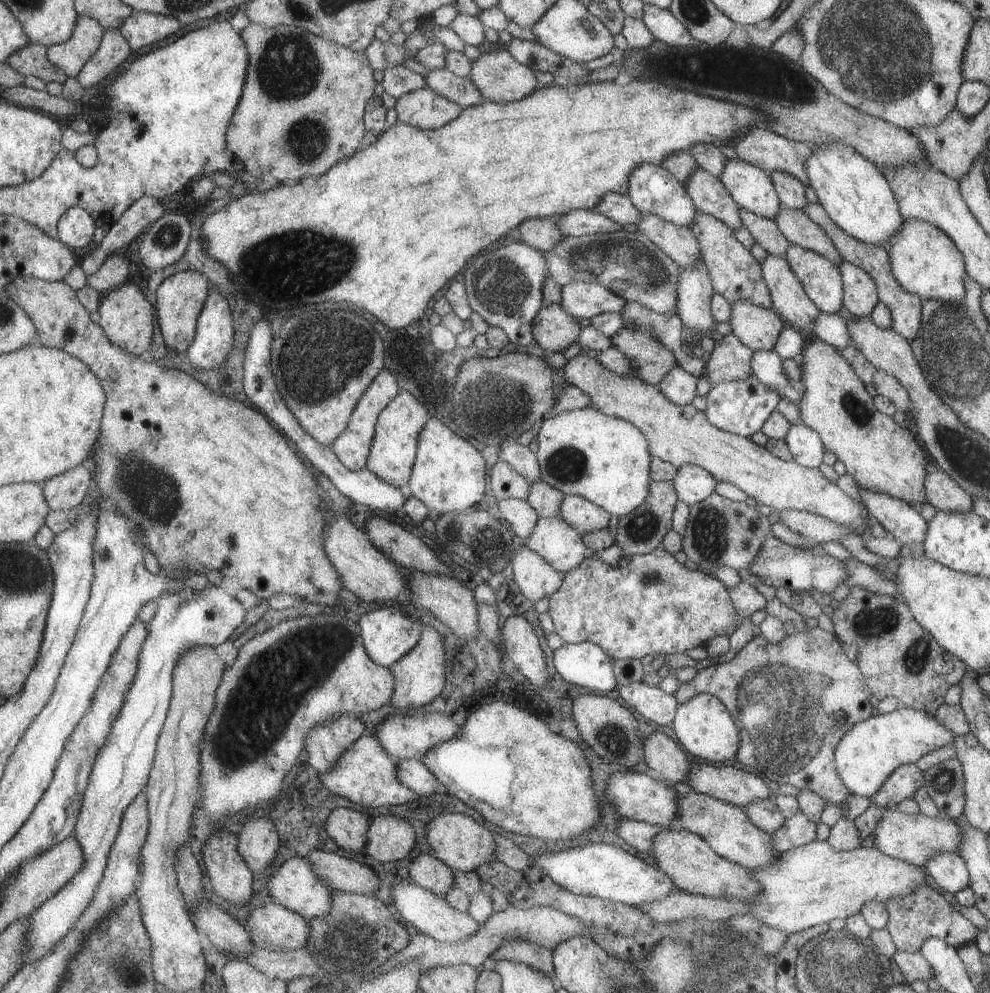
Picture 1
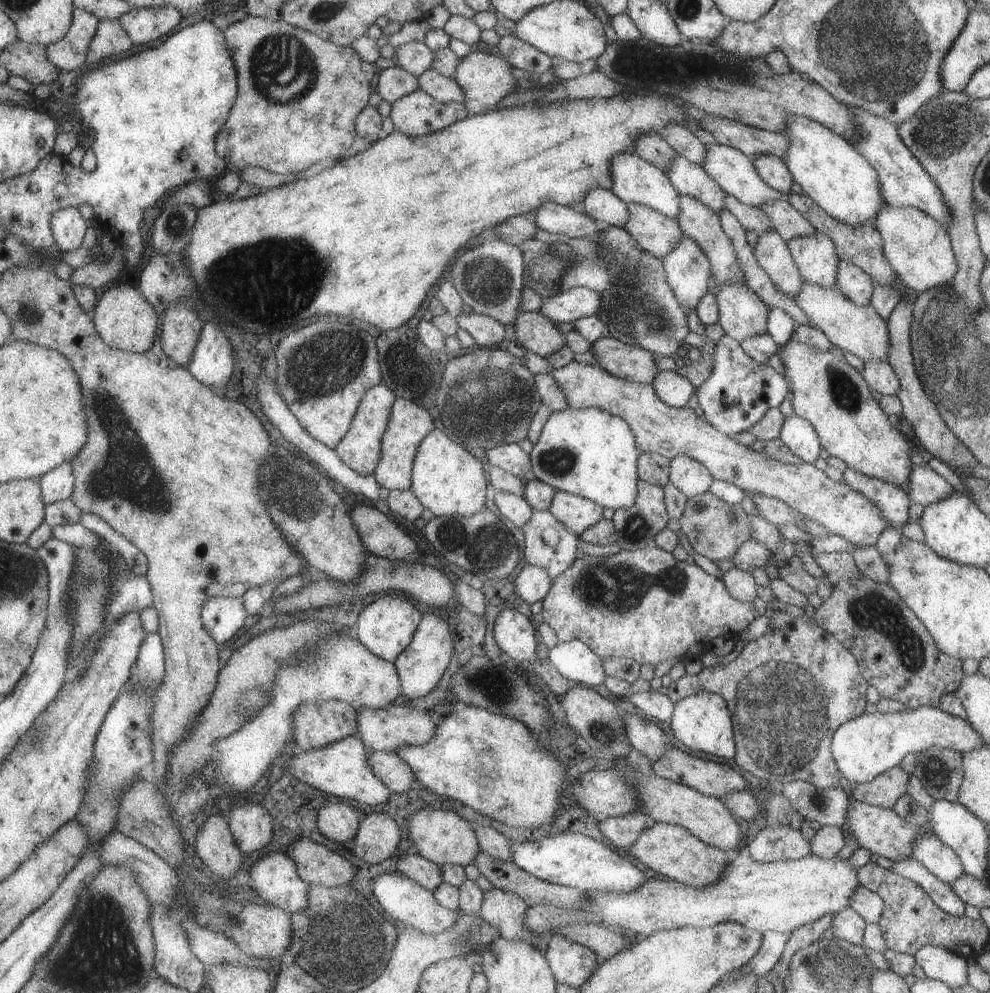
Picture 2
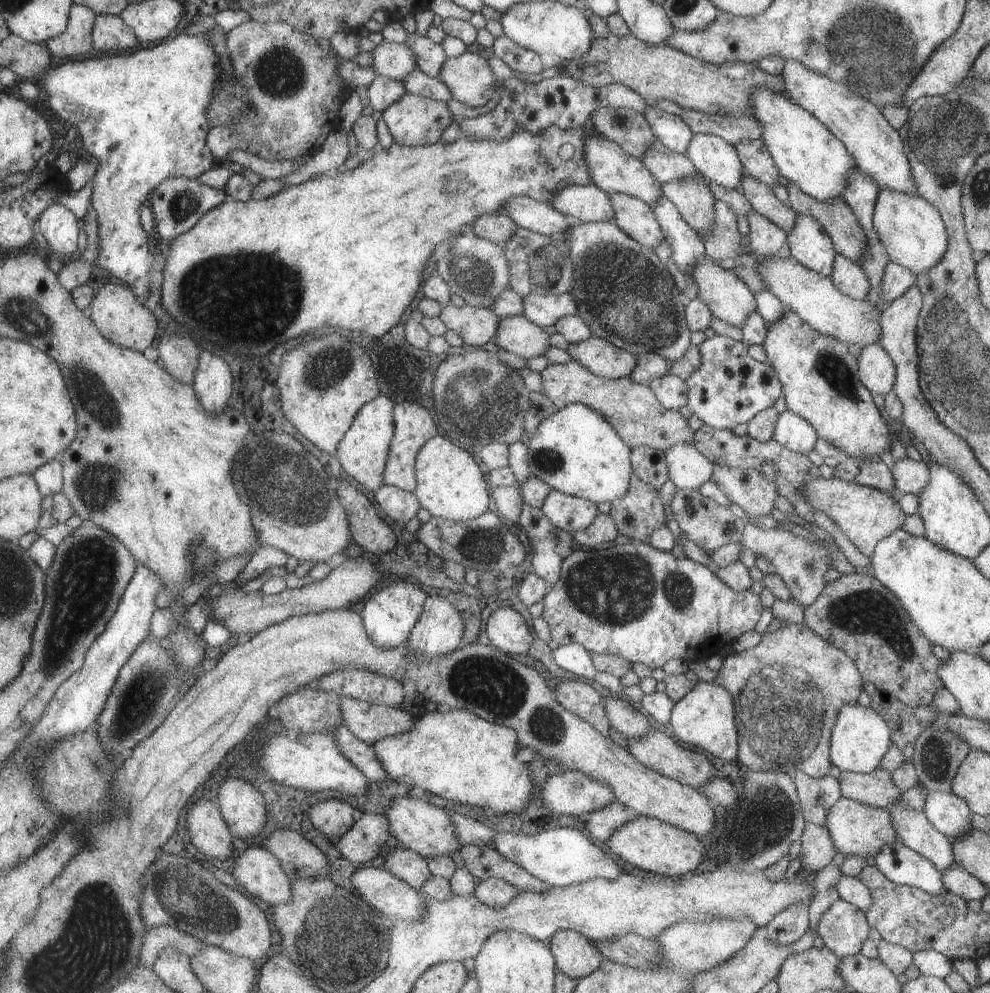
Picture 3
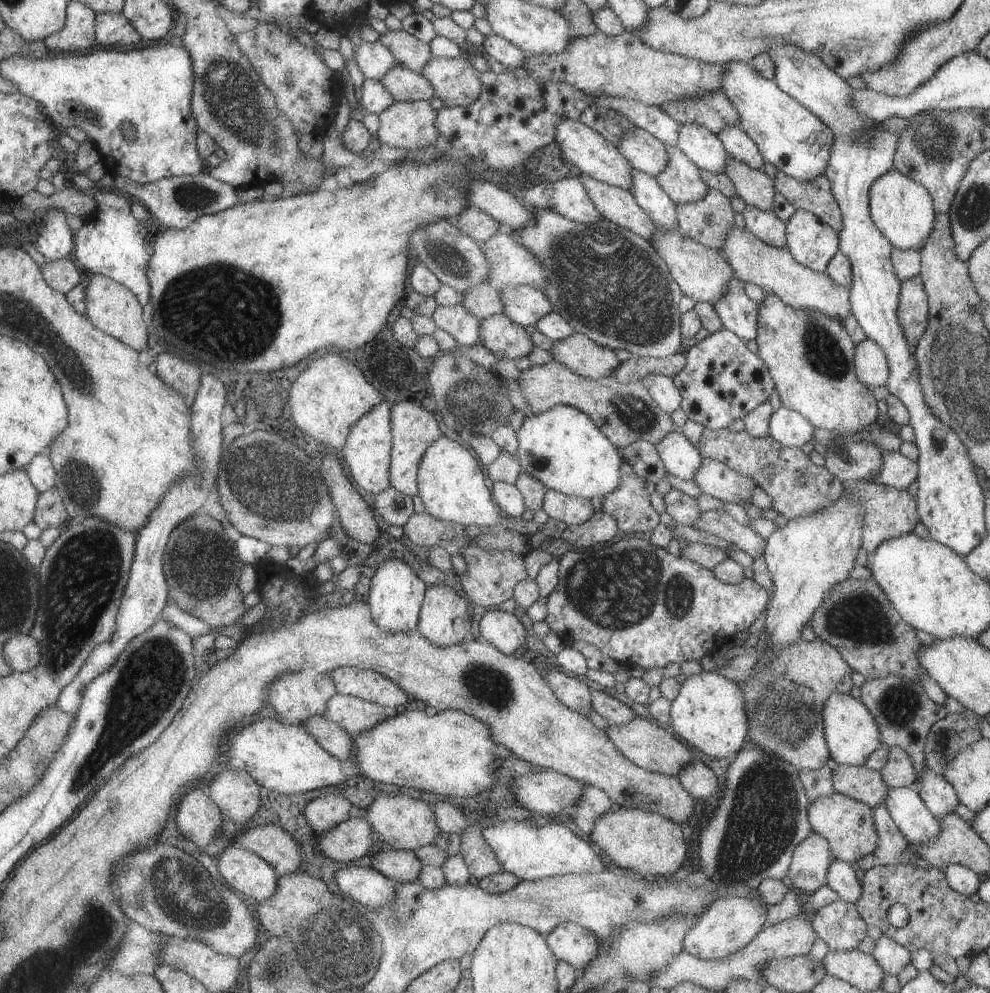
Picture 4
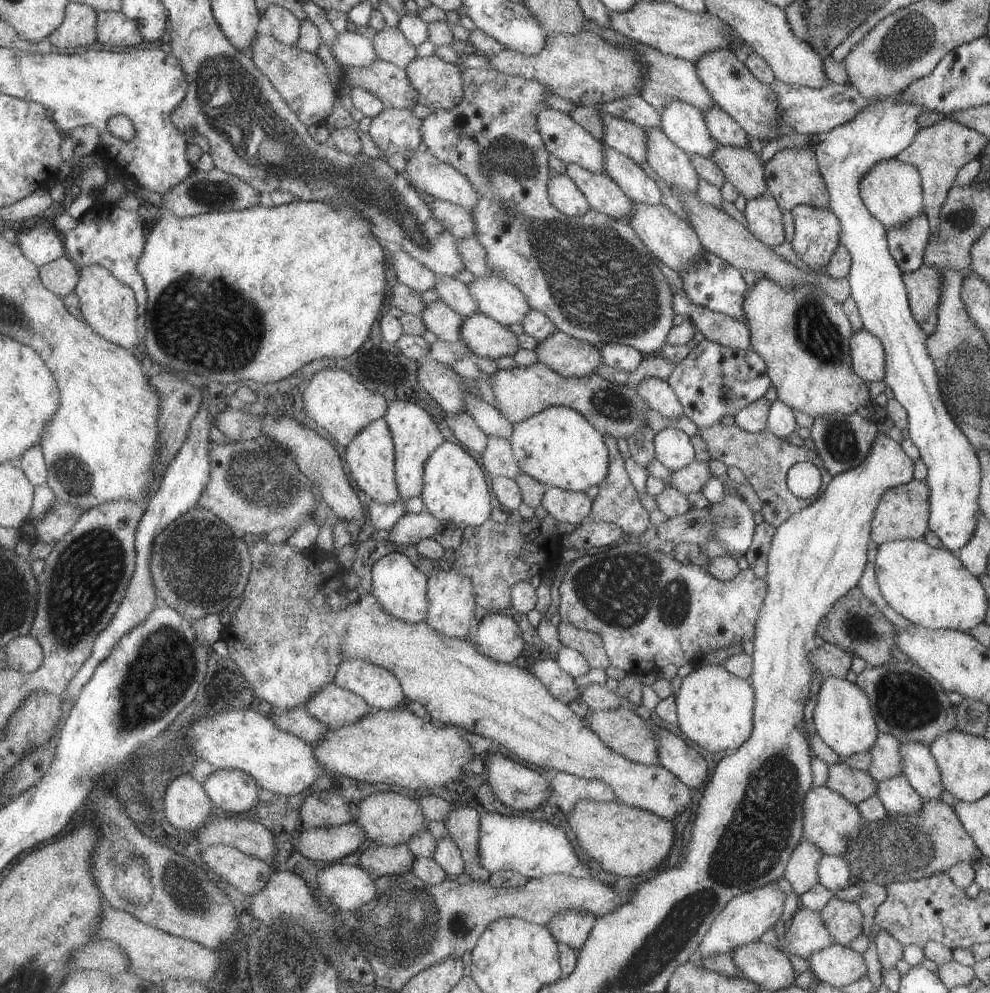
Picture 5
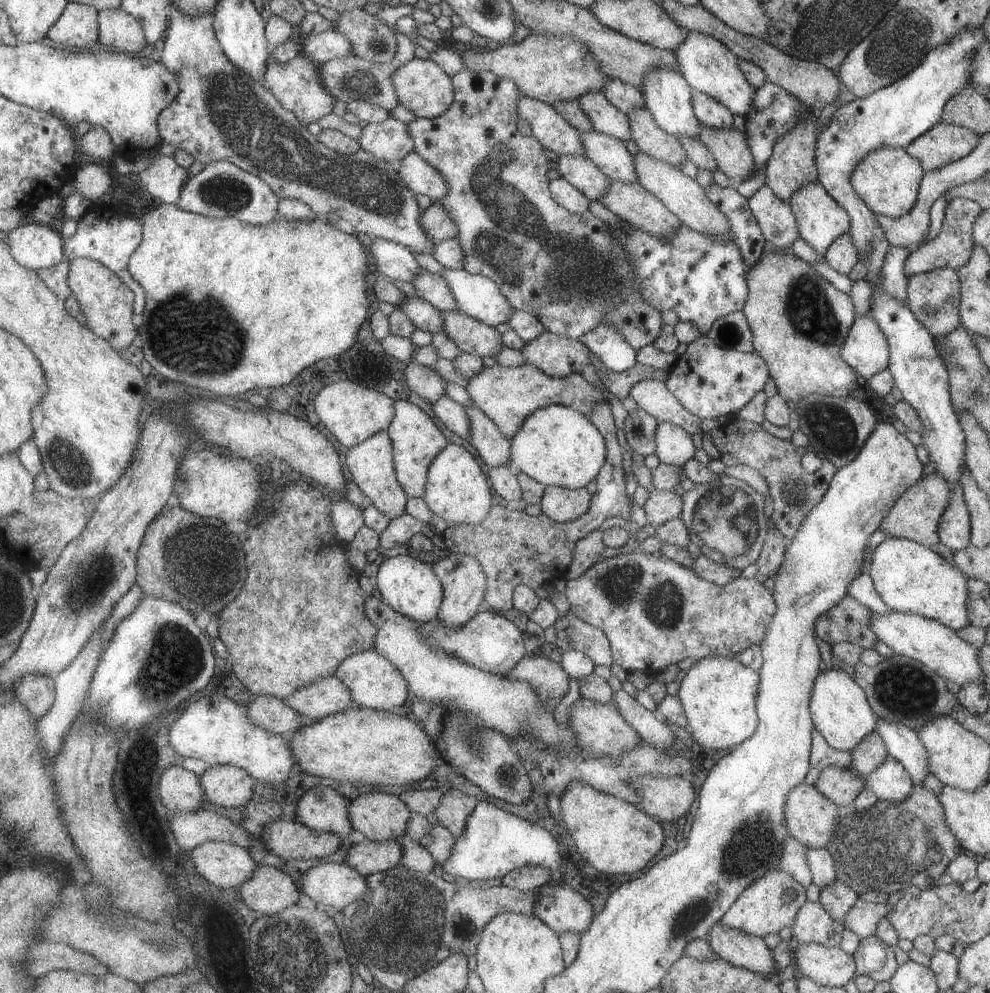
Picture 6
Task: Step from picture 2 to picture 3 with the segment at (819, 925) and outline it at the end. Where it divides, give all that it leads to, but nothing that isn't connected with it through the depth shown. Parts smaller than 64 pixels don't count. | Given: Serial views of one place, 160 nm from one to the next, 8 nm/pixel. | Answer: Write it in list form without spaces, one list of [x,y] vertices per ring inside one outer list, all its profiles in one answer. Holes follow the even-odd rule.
[[[829,862],[826,867],[812,877],[813,890],[808,906],[808,921],[810,922],[808,929],[815,930],[821,913],[839,899],[835,889],[835,884],[837,884],[839,876],[842,875],[839,868],[833,862]]]

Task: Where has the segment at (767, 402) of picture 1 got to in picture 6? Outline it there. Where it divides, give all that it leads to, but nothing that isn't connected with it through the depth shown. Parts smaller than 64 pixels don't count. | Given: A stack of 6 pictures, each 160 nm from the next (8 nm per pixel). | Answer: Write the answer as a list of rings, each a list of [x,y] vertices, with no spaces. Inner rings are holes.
[[[467,68],[456,74],[452,79],[456,86],[456,99],[453,106],[447,112],[434,119],[416,118],[408,124],[408,129],[416,142],[415,151],[417,151],[417,154],[420,154],[421,158],[424,158],[431,163],[431,166],[439,170],[447,181],[449,187],[447,196],[439,199],[438,203],[448,212],[448,216],[457,223],[458,239],[465,251],[464,268],[474,275],[483,275],[496,282],[501,294],[503,294],[505,300],[508,300],[513,310],[536,316],[545,331],[575,340],[593,327],[600,325],[600,322],[603,321],[615,326],[634,351],[651,345],[653,340],[659,336],[659,330],[662,326],[660,312],[657,312],[656,309],[640,298],[640,294],[636,289],[638,280],[634,278],[632,269],[624,260],[626,251],[608,232],[608,226],[587,210],[582,213],[570,213],[554,201],[548,189],[547,176],[545,175],[547,174],[547,169],[552,167],[552,164],[545,156],[546,148],[533,135],[522,136],[517,130],[517,119],[519,118],[517,104],[519,104],[521,94],[519,94],[519,89],[516,87],[515,82],[511,79],[495,76],[489,71],[473,72]],[[701,335],[687,343],[685,352],[676,357],[664,380],[669,392],[701,420],[717,416],[733,417],[749,399],[762,390],[768,377],[765,361],[753,350],[740,353],[718,347],[709,337]]]

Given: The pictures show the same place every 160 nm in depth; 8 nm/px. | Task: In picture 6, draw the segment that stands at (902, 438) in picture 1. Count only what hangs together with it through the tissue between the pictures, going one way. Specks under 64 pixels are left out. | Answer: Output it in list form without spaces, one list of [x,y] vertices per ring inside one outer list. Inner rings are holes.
[[[766,247],[765,252],[745,273],[748,293],[742,313],[752,332],[754,351],[765,361],[777,392],[794,404],[803,395],[818,394],[843,398],[856,387],[856,372],[839,356],[847,331],[856,317],[850,296],[833,287],[815,269],[793,253],[780,254]]]

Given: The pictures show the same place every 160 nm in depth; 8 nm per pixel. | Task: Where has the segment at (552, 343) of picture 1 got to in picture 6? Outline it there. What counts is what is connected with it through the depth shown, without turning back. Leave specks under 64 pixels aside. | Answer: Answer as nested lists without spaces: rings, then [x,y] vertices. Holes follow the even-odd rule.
[[[459,309],[443,311],[443,316],[443,331],[462,353],[479,355],[481,358],[494,357],[504,348],[500,334],[493,326],[483,324]]]

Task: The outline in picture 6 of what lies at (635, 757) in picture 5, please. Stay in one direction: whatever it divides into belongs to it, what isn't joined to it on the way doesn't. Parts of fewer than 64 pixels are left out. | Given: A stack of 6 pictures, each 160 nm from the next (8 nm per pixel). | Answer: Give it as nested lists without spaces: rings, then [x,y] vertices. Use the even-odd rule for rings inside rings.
[[[579,697],[568,708],[568,725],[574,732],[576,744],[585,754],[609,755],[620,757],[630,748],[636,747],[640,736],[622,719],[612,702],[601,704],[583,697]]]

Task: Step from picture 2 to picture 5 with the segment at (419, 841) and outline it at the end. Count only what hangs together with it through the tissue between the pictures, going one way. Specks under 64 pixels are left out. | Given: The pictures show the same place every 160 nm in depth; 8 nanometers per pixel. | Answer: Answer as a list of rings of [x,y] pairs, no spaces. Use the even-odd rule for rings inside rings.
[[[391,791],[369,795],[358,803],[358,808],[360,812],[356,821],[375,844],[395,846],[407,843],[413,835],[423,832],[428,823],[419,800]]]

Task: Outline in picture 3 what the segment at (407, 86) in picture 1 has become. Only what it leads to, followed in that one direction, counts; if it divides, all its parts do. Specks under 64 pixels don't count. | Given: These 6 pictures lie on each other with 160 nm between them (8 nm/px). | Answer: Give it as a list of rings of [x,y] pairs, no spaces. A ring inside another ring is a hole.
[[[379,75],[378,78],[368,88],[370,106],[375,111],[384,113],[393,104],[396,104],[408,93],[405,84],[401,80],[394,80],[389,76]]]

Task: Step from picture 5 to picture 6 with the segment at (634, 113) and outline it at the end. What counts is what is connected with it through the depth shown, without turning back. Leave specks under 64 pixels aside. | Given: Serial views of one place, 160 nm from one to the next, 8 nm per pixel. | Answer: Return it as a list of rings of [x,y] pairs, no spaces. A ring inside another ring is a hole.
[[[607,77],[601,91],[609,104],[612,104],[624,115],[634,108],[644,107],[641,91],[625,81]]]

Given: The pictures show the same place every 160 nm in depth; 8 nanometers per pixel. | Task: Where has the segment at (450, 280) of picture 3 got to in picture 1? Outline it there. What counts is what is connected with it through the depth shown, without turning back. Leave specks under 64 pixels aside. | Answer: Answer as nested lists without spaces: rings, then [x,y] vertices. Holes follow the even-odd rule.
[[[511,240],[507,246],[485,250],[464,272],[464,283],[472,309],[488,324],[505,332],[507,342],[519,349],[534,342],[532,324],[542,307],[542,288],[546,274],[544,254],[540,250]]]

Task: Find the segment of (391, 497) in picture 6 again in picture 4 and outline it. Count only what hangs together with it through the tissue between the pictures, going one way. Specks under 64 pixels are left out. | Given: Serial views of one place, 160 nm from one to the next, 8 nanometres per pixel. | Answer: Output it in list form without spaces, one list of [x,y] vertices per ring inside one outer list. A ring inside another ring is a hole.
[[[381,402],[372,412],[363,416],[349,434],[348,444],[340,452],[348,468],[349,476],[359,487],[377,496],[392,487],[391,468],[394,448],[392,405]]]

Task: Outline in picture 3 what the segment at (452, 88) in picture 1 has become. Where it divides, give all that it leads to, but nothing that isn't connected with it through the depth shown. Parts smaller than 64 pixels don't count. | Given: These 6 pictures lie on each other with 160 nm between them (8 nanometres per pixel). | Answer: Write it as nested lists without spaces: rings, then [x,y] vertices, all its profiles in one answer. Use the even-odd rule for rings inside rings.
[[[419,68],[409,72],[409,75],[405,76],[402,82],[408,92],[416,96],[423,96],[438,102],[449,102],[453,99],[452,89],[443,80],[438,77],[431,77]]]

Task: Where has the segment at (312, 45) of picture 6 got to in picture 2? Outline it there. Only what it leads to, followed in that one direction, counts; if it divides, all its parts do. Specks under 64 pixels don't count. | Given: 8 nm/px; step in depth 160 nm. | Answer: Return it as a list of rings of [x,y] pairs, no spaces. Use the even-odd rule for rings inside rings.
[[[413,41],[398,46],[394,56],[395,65],[416,77],[431,69],[434,60],[434,50],[431,50],[425,41]]]

